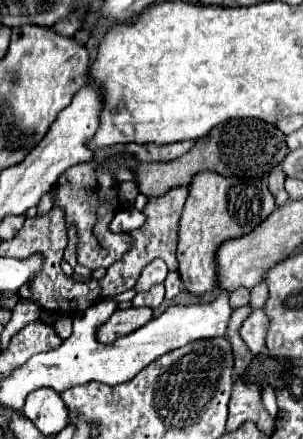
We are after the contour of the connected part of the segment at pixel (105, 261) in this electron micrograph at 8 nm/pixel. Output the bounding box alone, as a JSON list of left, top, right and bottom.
[54,152,136,270]

